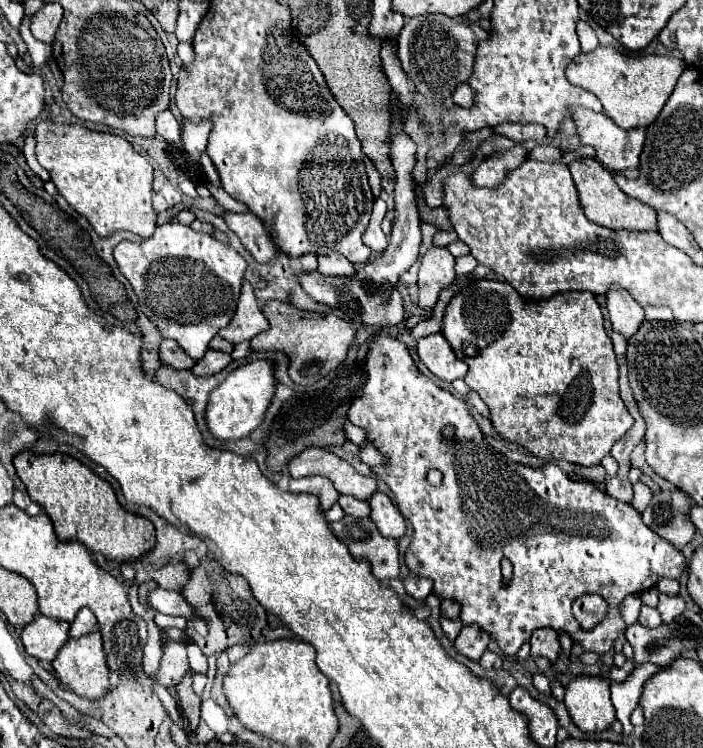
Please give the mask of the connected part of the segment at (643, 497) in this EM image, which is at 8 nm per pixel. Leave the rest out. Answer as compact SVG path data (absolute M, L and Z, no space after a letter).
M642 482L634 486L634 500L632 500L632 506L638 510L638 512L644 512L646 510L646 504L650 502L652 498L652 492L648 486L644 486Z

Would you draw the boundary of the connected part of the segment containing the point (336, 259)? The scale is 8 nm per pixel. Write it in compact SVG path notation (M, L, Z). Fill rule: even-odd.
M340 252L318 256L318 270L328 276L350 276L356 272L354 266Z

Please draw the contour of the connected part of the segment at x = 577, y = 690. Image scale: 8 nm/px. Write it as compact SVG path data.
M572 676L564 702L570 718L582 732L602 732L616 720L610 700L610 682L596 676Z

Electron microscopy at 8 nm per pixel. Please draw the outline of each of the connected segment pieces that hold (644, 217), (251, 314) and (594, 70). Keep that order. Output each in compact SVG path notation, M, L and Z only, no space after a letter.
M582 158L568 164L574 184L580 194L580 202L588 220L612 228L612 230L658 230L658 216L650 206L626 196L614 182L612 174L594 158Z
M244 280L242 296L240 296L234 320L224 330L220 330L218 334L222 338L238 344L244 340L252 340L256 334L260 334L266 328L270 328L270 324L264 318L262 310L258 308L258 302L254 296L254 286L248 280Z
M598 46L594 52L590 54L578 54L570 66L566 68L566 78L574 84L574 86L580 86L592 94L598 96L598 100L602 102L604 106L604 112L620 126L620 128L646 128L650 126L656 116L660 114L660 110L664 108L666 100L670 98L682 70L686 68L686 62L676 56L638 56L638 58L632 58L632 56L624 56L620 54L616 48L612 46Z

